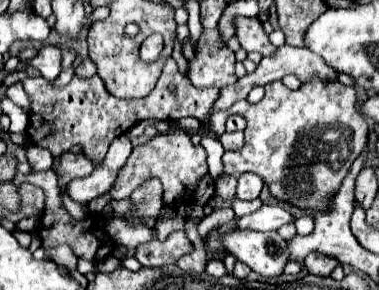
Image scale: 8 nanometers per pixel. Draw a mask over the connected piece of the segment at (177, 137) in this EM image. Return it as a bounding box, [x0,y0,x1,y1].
[109,129,207,205]

